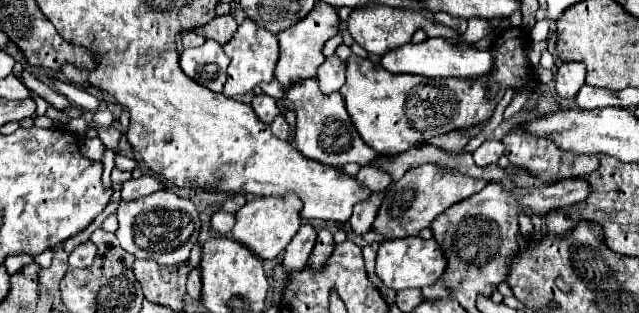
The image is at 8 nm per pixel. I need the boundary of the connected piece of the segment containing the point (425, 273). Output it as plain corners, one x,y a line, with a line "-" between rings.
419,237
389,239
389,241
383,241
377,251
377,275
387,287
395,291
429,287
437,279
441,279
445,267
447,267
447,259
443,257
443,251
435,239
429,239
429,241
423,241

